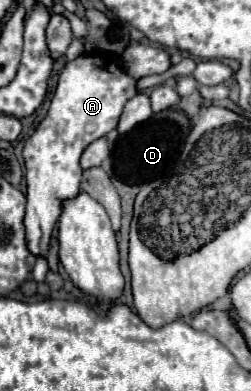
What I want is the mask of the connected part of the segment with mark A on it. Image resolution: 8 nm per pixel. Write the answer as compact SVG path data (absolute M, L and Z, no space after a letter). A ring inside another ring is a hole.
M80 55L74 61L68 61L62 69L50 111L24 145L28 183L24 229L32 255L48 257L52 231L64 209L64 201L70 201L80 193L82 169L78 159L82 151L92 141L116 129L118 115L136 93L136 79L130 79L118 63L100 55Z

